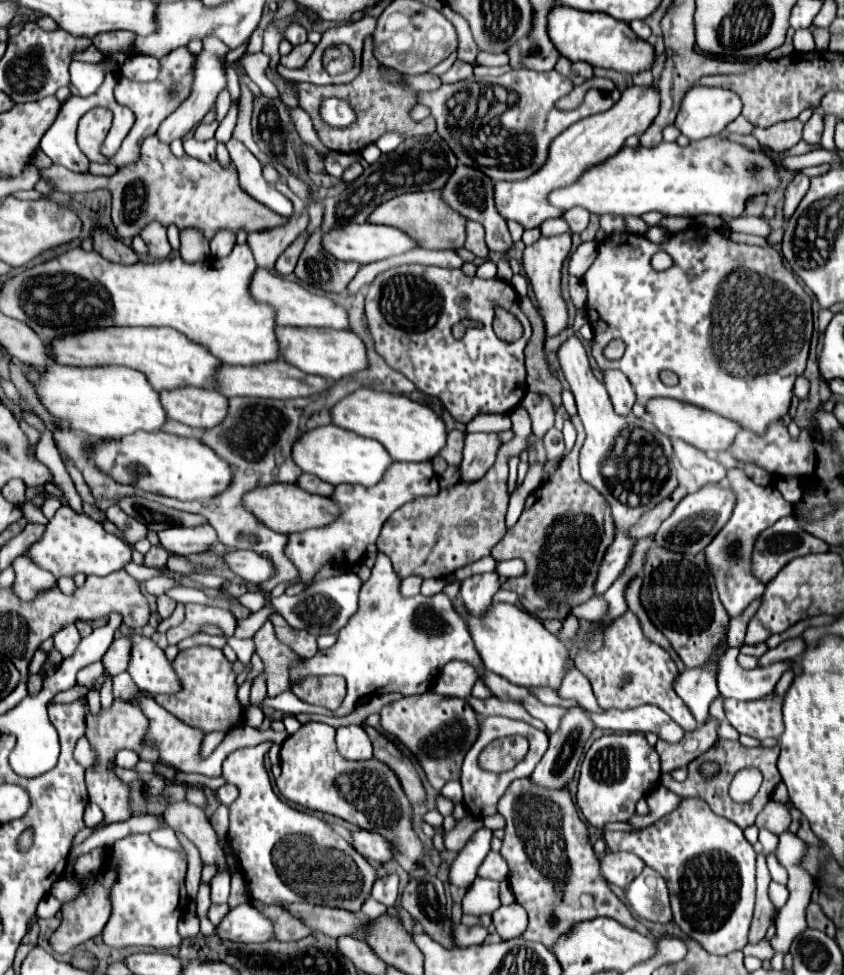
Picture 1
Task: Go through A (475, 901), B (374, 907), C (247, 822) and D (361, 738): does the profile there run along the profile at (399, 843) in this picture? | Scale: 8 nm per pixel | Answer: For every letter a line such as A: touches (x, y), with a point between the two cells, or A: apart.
A: apart
B: apart
C: touches (308, 811)
D: touches (343, 756)

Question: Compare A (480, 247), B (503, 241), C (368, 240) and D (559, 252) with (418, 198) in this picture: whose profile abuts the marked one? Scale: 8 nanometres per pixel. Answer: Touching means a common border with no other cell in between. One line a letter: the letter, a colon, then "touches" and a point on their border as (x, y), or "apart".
A: touches (466, 234)
B: touches (451, 207)
C: touches (397, 228)
D: apart

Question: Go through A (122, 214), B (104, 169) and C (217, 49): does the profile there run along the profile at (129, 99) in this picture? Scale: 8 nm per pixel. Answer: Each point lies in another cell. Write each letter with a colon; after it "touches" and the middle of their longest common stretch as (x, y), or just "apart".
A: touches (138, 154)
B: touches (105, 162)
C: touches (175, 109)

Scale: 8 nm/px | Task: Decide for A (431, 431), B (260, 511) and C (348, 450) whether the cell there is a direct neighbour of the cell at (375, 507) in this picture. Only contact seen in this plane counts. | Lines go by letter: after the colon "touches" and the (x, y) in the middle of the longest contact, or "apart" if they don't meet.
A: touches (412, 461)
B: touches (324, 524)
C: touches (364, 484)

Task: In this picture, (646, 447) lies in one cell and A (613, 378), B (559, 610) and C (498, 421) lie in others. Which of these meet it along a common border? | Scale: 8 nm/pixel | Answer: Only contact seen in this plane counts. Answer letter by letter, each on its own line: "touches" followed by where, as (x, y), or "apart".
A: touches (611, 402)
B: touches (603, 498)
C: apart

